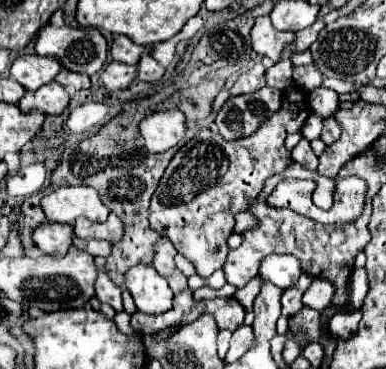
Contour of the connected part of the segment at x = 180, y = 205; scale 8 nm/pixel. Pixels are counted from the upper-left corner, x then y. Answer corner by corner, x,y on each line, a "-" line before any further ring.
288,86
284,90
280,110
274,112
266,122
262,122
262,126
258,128
258,132
254,132
254,136
224,140
218,132
210,128
202,128
190,142
186,142
174,154
150,202
150,226
160,236
166,236
174,244
174,248
196,266
198,276
208,278
212,276
214,270
220,270
224,266
228,250
230,250
226,246
226,238
232,234
234,216
238,212
248,210
248,202
260,194
266,178
270,178
272,174
280,174
282,170
288,168
292,158
290,158
290,152
284,148
284,140
288,134
298,132
304,126
310,112
312,110
310,110
310,104
306,102
306,92
302,88
298,90
296,86

